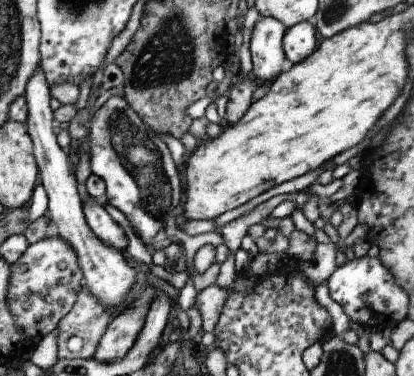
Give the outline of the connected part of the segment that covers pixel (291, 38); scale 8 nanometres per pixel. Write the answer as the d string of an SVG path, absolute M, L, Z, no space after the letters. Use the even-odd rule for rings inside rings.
M305 21L286 29L282 47L293 64L303 62L317 48L317 28Z

